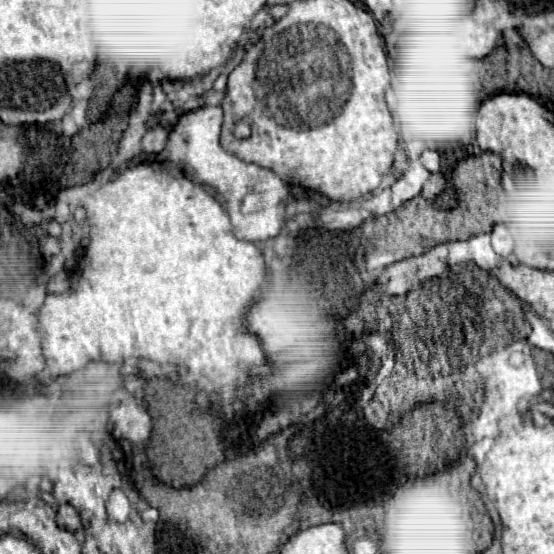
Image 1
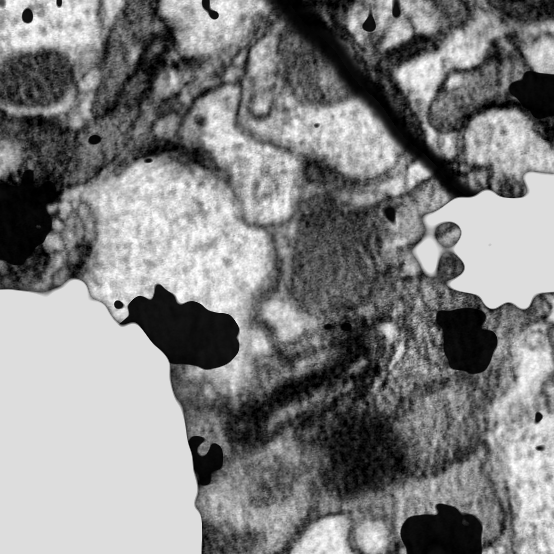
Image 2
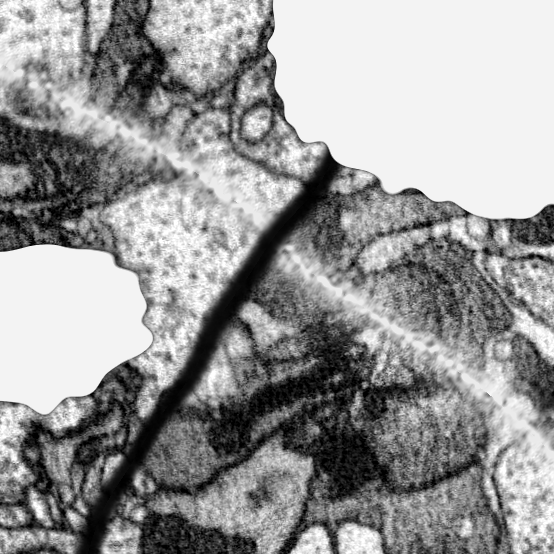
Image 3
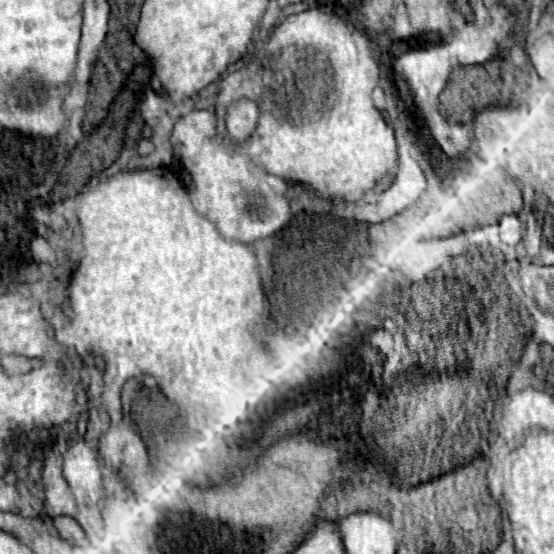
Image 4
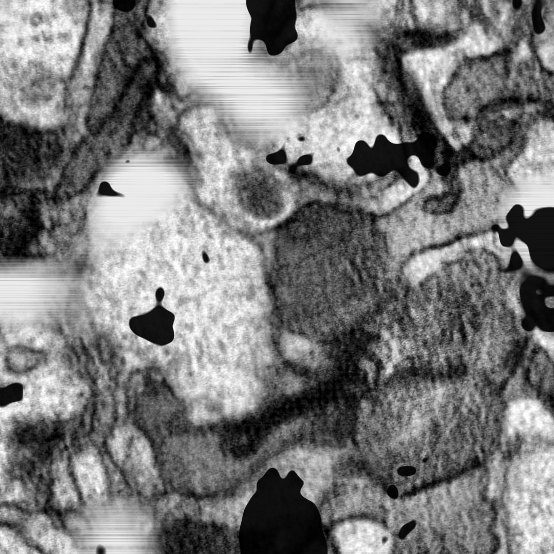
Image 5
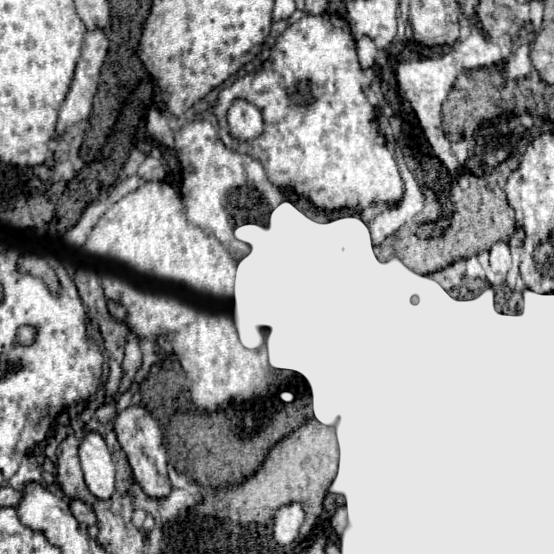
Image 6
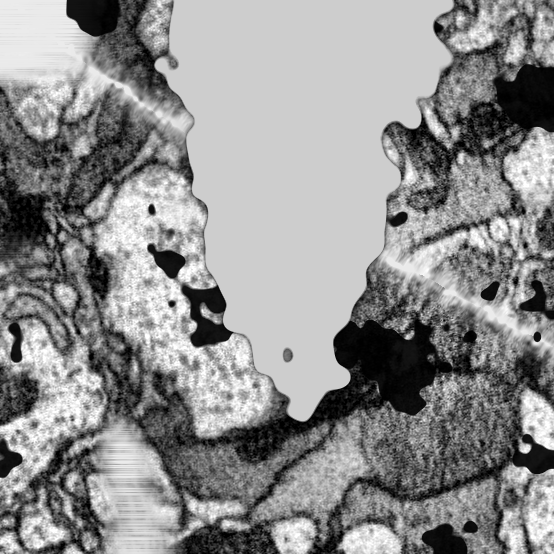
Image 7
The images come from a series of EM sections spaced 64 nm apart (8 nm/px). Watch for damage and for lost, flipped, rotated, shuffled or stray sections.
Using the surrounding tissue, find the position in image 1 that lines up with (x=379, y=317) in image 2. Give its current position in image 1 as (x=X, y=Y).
(x=367, y=331)

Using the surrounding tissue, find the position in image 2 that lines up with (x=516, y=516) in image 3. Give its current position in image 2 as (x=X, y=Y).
(x=522, y=501)

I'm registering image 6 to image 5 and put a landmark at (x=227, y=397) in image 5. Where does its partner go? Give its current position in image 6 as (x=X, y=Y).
(x=235, y=368)

